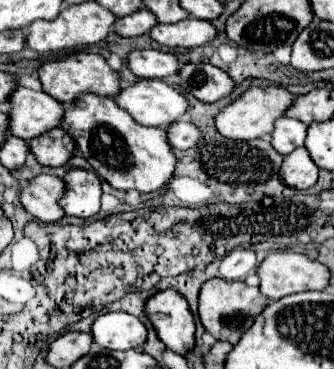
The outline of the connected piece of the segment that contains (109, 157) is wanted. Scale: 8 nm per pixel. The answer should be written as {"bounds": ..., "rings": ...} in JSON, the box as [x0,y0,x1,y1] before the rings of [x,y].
{"bounds":[62,96,176,194],"rings":[[[80,96],[80,100],[74,100],[74,106],[66,108],[62,128],[76,140],[76,148],[80,148],[94,172],[116,190],[136,190],[140,194],[156,192],[164,188],[174,174],[176,156],[166,130],[138,124],[112,98]]]}

